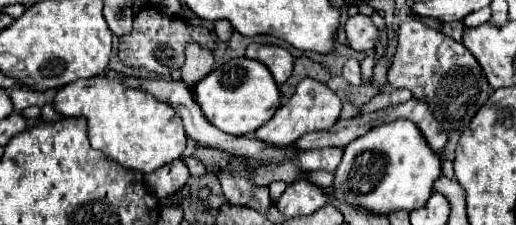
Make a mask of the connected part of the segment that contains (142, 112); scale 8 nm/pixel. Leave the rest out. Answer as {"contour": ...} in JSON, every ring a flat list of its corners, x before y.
{"contour":[[100,75,60,87,54,97,54,109,66,117,86,117,92,147,130,171,148,175,180,159,186,149,186,133,172,107,118,81,106,81]]}

